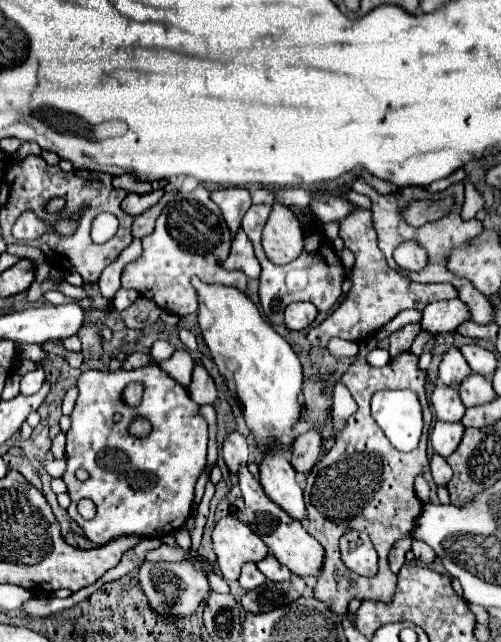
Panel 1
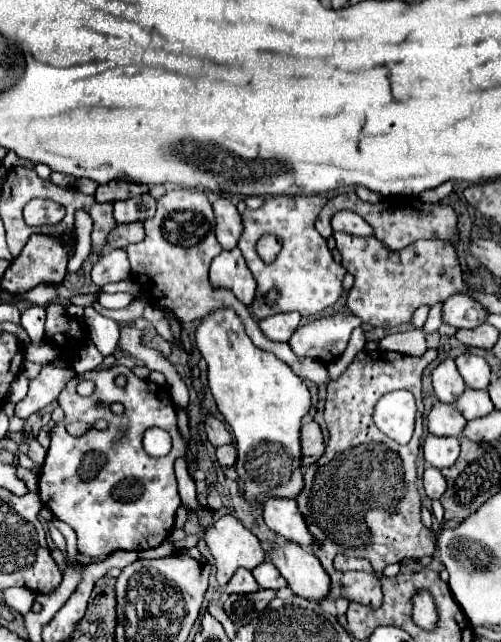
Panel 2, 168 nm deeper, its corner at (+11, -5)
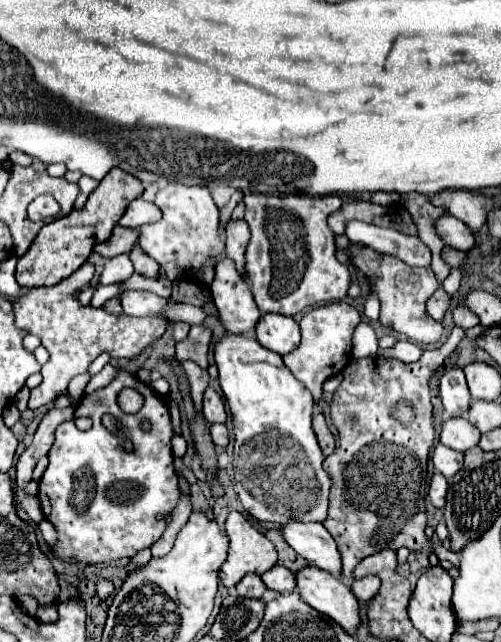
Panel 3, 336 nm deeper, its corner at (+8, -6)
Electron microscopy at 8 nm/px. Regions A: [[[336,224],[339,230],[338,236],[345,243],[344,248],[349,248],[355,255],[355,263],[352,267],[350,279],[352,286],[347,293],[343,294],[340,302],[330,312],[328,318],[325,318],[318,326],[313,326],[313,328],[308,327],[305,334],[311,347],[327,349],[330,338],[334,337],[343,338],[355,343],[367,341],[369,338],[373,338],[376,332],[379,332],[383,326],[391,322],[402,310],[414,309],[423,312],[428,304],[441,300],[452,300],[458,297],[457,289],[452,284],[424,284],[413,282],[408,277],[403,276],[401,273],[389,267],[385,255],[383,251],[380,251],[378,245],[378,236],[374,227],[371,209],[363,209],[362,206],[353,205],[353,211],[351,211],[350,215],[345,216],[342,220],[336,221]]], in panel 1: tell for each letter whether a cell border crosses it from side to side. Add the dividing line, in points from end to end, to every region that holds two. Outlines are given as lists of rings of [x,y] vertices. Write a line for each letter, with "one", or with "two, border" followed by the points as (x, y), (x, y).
A: one

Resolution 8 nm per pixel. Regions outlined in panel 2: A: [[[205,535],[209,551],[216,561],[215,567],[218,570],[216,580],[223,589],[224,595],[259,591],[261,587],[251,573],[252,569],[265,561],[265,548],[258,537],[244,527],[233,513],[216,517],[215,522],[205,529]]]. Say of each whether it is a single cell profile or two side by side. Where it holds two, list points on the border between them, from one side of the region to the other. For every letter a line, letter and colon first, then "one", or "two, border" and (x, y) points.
A: two, border (250, 571), (247, 568), (240, 567), (222, 588)

